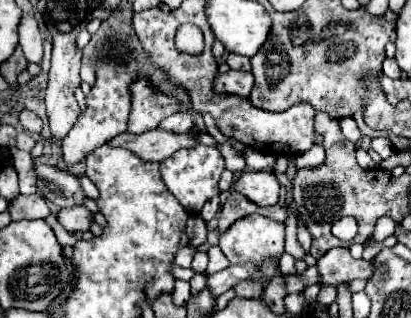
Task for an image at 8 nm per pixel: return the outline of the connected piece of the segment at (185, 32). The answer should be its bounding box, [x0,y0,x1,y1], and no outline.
[177,24,203,54]

